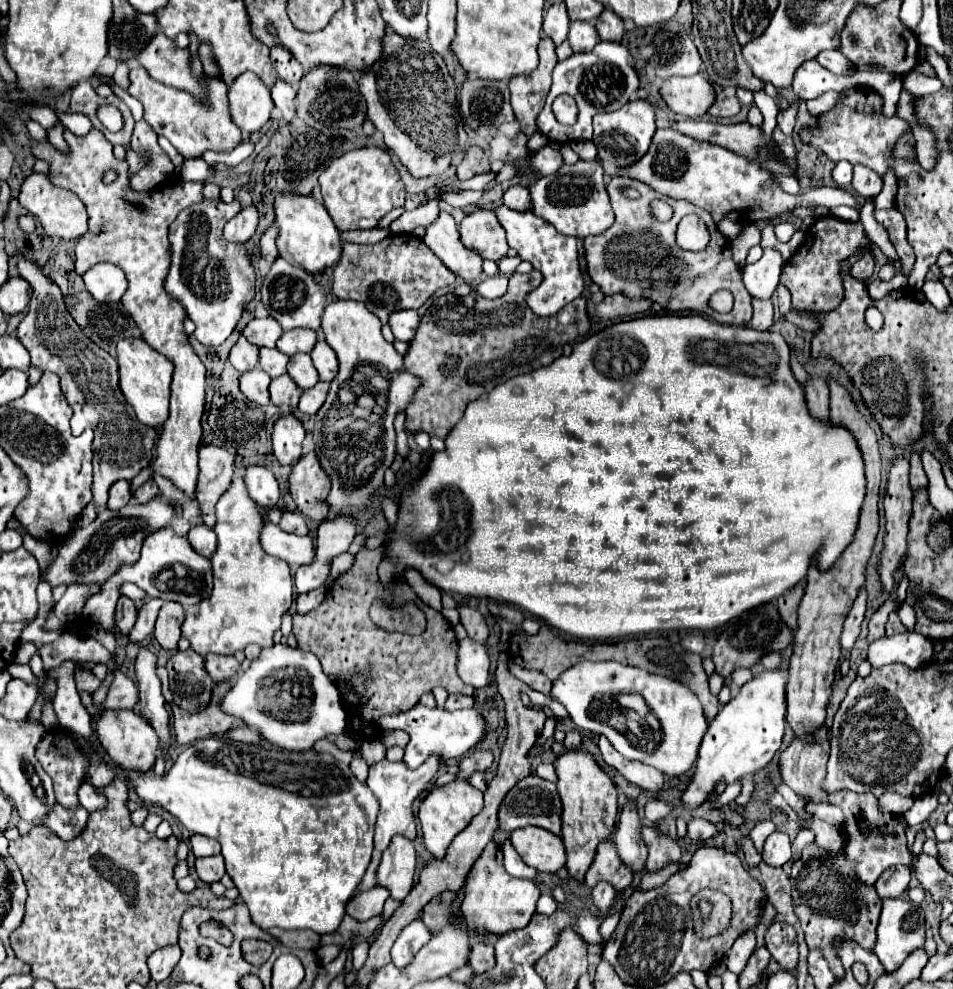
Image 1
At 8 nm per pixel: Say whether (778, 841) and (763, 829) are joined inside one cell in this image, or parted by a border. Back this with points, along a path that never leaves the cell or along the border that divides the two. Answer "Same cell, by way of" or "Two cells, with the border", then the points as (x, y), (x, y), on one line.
Two cells, with the border (761, 853), (765, 840), (767, 840), (767, 838), (777, 829)

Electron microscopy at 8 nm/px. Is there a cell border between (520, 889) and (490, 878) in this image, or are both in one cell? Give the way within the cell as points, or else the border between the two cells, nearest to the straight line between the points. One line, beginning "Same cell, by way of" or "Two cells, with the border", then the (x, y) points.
Same cell, by way of (515, 887)

